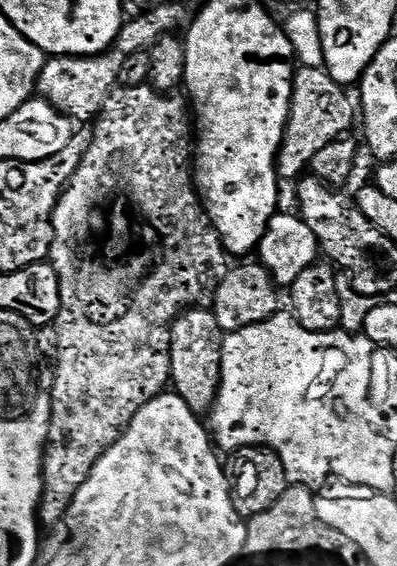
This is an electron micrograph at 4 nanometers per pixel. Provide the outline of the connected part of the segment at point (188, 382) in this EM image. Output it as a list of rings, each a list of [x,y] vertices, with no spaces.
[[[209,308],[187,309],[171,326],[171,384],[176,395],[198,416],[213,409],[219,396],[221,366],[223,365],[223,337],[214,311]]]

